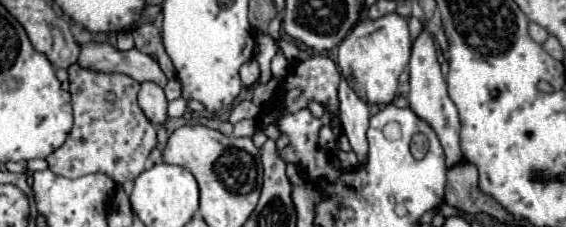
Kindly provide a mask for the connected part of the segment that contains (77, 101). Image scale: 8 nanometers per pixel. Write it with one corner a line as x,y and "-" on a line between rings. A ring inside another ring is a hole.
78,63
68,67
70,103
74,111
74,127
64,145
46,157
48,169
62,177
84,177
88,173
104,173
118,185
134,181
142,171
150,151
156,145
154,125
146,119
136,103
140,83
126,75
106,75
82,69
-
116,93
116,103
110,109
106,95

